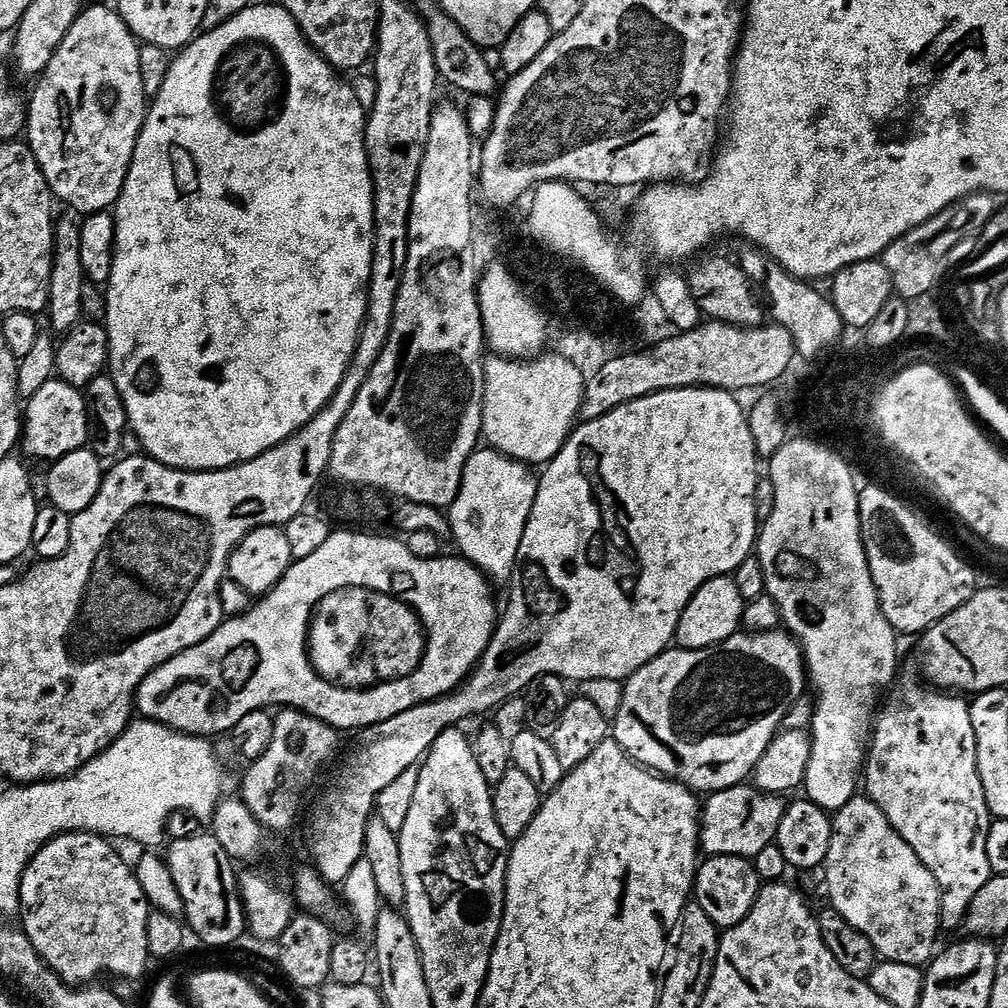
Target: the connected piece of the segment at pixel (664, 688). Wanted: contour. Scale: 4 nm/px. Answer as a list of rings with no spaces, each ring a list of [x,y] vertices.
[[[741,630],[721,644],[698,650],[672,646],[623,685],[621,708],[614,717],[614,739],[643,768],[677,780],[697,794],[721,792],[745,783],[755,773],[762,754],[781,731],[786,710],[805,692],[804,654],[787,630]]]

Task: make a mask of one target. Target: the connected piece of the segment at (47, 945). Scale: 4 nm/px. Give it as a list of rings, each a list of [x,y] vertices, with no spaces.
[[[63,832],[38,850],[20,883],[19,923],[34,950],[38,950],[40,957],[73,986],[87,985],[103,972],[124,980],[136,980],[150,963],[146,942],[149,902],[133,865],[128,865],[108,844],[111,843],[95,832]]]

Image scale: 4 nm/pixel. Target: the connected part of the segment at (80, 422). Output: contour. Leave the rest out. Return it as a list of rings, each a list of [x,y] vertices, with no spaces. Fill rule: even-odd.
[[[53,378],[42,386],[42,390],[38,390],[38,394],[27,397],[22,415],[22,448],[40,460],[55,462],[89,443],[88,403],[84,400],[83,391],[70,386],[65,380]]]

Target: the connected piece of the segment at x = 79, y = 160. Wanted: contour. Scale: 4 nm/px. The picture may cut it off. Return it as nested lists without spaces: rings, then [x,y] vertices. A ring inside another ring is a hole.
[[[85,7],[74,26],[70,26],[70,34],[58,46],[54,58],[50,58],[46,70],[35,81],[32,100],[30,96],[26,104],[26,143],[53,197],[73,212],[109,211],[122,194],[146,115],[146,97],[138,66],[140,50],[141,45],[115,7]]]

